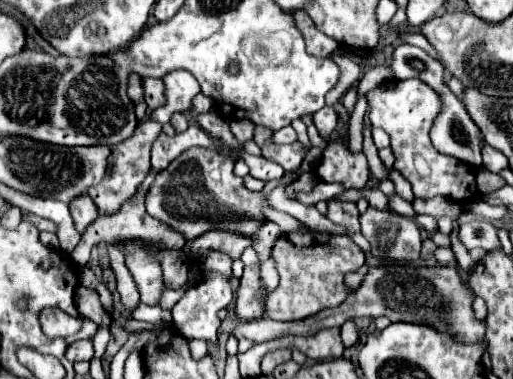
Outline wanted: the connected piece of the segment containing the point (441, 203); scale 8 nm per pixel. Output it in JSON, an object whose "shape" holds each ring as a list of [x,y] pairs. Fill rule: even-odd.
{"shape":[[[434,197],[434,199],[414,199],[412,207],[416,213],[420,215],[430,215],[436,221],[444,215],[448,215],[452,221],[456,221],[462,215],[462,207],[450,199],[442,199],[442,197]]]}

